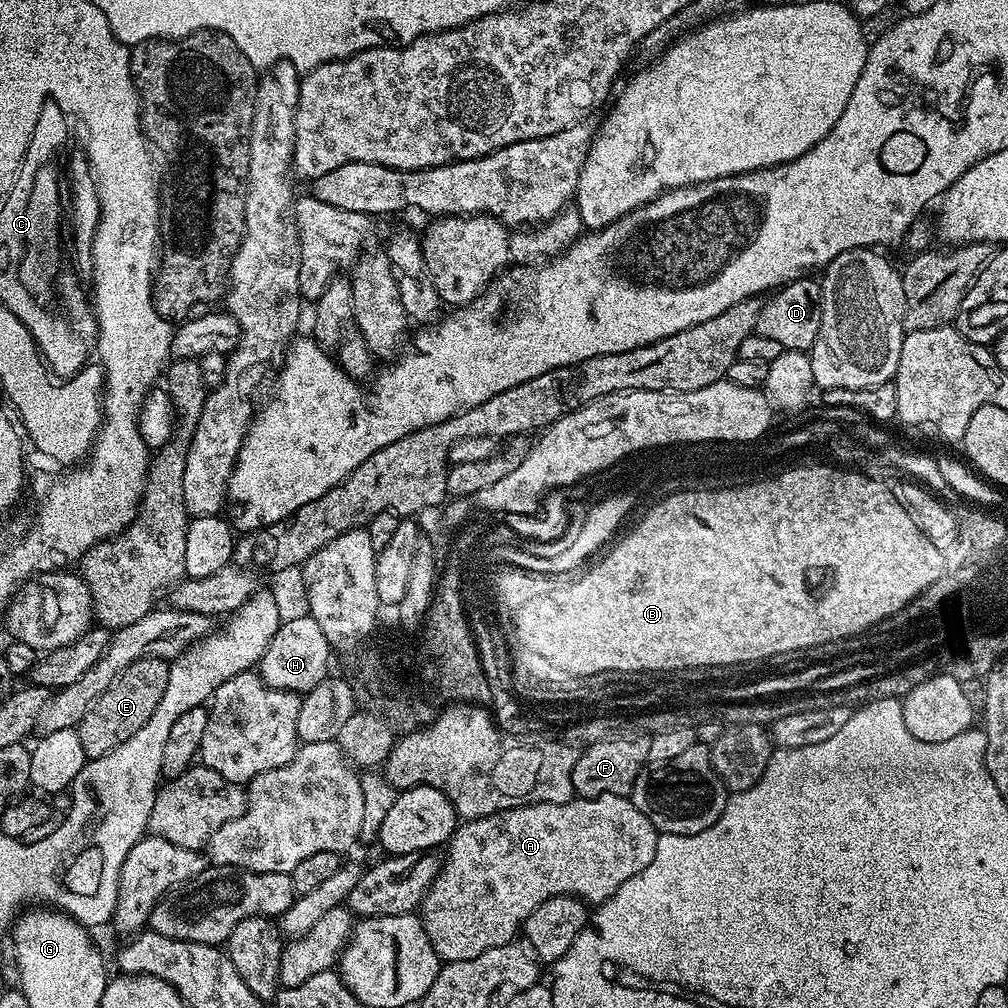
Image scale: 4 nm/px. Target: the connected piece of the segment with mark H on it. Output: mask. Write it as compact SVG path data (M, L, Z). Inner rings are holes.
M301 614L293 620L285 619L281 623L280 629L276 631L263 658L260 659L258 671L260 677L272 688L305 694L330 676L328 652L330 653L330 641L326 638L322 626L318 626L313 616Z

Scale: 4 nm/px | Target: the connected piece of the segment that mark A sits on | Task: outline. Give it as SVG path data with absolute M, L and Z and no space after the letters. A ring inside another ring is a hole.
M614 794L595 798L573 798L565 804L527 804L517 808L507 808L477 820L465 820L453 832L452 839L448 841L446 845L448 853L443 853L438 878L432 883L432 889L424 896L418 909L420 921L424 923L426 930L426 938L430 938L430 946L434 946L441 961L466 962L466 958L478 958L478 954L482 954L486 950L494 950L513 943L521 935L526 918L530 918L530 914L534 914L534 910L550 898L576 896L589 905L599 906L616 893L618 886L622 886L622 882L634 878L634 874L638 874L642 870L646 870L646 866L650 866L650 862L654 858L657 835L656 827L650 822L650 818L646 818L644 808L635 799Z

